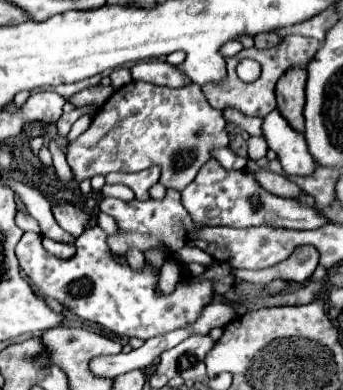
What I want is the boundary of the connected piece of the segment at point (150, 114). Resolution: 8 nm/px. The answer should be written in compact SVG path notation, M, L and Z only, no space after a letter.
M131 81L129 85L117 89L107 101L107 105L101 105L97 109L91 127L79 139L67 145L67 163L71 165L77 181L91 179L95 175L107 175L111 171L133 173L133 171L159 165L163 185L167 189L181 191L195 179L197 171L211 159L211 149L225 147L227 143L229 137L225 133L223 113L209 105L199 85L191 83L179 89L171 89L163 85L151 85L145 81Z

